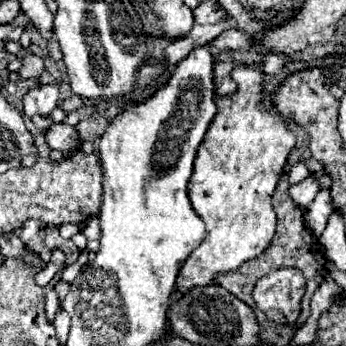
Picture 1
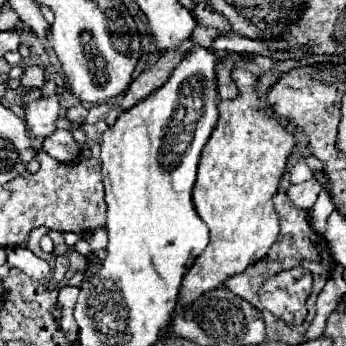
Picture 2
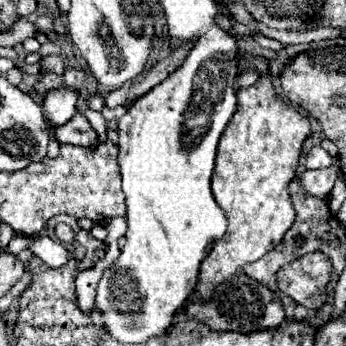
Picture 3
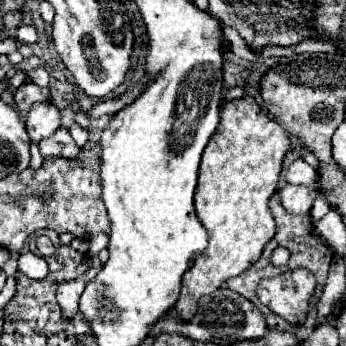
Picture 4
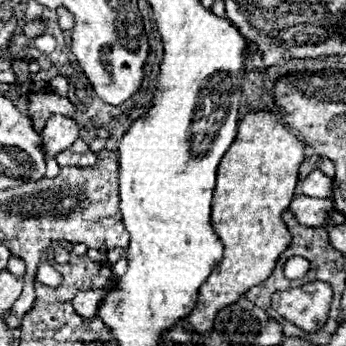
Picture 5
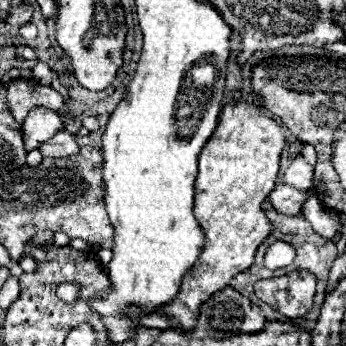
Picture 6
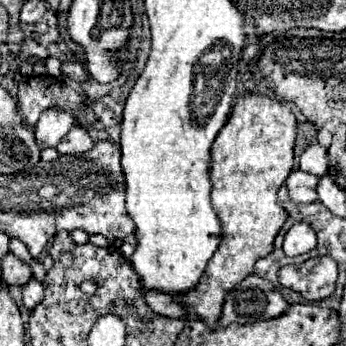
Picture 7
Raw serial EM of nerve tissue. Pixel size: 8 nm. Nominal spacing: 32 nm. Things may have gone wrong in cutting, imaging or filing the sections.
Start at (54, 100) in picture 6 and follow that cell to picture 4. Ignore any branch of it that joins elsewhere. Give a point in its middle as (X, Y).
(24, 97)

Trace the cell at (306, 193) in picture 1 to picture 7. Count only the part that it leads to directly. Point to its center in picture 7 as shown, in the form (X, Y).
(302, 187)

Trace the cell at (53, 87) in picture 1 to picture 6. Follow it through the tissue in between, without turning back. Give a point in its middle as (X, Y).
(41, 125)

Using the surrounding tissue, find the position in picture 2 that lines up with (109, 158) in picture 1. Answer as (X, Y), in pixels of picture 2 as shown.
(111, 165)

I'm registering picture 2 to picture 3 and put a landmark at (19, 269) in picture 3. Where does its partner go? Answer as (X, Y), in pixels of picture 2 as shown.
(1, 282)

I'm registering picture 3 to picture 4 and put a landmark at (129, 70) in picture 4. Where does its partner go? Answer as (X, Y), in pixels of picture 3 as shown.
(146, 56)

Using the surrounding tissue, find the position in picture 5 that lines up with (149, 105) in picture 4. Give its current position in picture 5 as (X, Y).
(166, 116)

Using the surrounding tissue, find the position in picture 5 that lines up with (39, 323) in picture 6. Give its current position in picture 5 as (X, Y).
(55, 333)

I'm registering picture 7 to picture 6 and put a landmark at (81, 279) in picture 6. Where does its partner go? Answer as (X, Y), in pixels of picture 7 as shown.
(103, 274)

